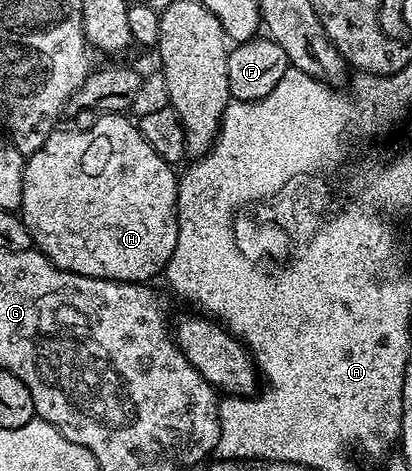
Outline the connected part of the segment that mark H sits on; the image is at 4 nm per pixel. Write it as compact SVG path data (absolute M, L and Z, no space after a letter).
M108 112L97 117L91 128L82 128L79 132L61 132L55 130L50 137L31 156L25 157L23 166L23 198L20 207L22 221L30 231L32 244L43 256L47 256L55 266L69 272L75 272L88 278L115 280L125 284L144 284L153 281L153 276L161 277L166 270L166 263L172 258L172 250L176 250L176 234L178 233L178 182L175 169L140 134L137 123L129 115Z

